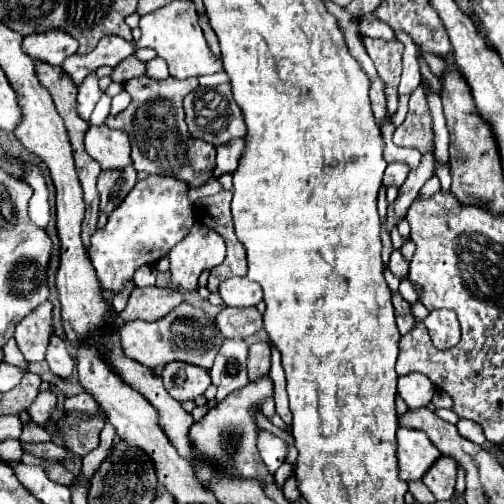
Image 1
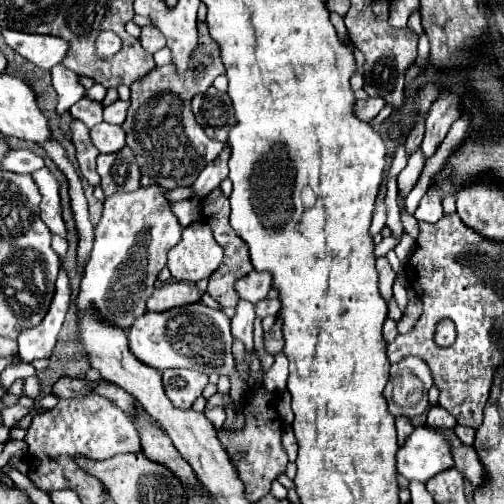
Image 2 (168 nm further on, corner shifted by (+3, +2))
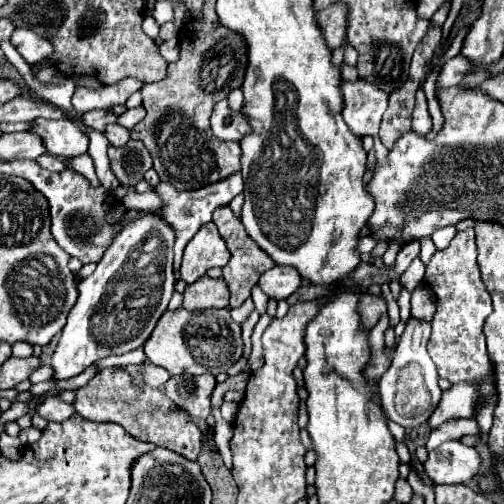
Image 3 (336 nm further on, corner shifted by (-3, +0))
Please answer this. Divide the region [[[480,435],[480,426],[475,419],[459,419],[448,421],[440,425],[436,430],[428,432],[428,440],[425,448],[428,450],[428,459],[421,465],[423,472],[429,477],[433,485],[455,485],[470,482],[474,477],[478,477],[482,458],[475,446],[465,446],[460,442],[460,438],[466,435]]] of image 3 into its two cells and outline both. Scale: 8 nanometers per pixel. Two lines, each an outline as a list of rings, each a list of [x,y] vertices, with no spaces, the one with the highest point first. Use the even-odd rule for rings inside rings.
[[[459,419],[448,421],[440,425],[436,430],[428,432],[428,440],[425,443],[427,452],[437,450],[442,443],[450,440],[461,440],[462,436],[477,434],[480,435],[480,426],[475,419]]]
[[[459,440],[446,441],[428,453],[428,459],[421,465],[423,472],[433,485],[467,485],[479,476],[482,464],[482,458],[474,447],[465,446]]]

